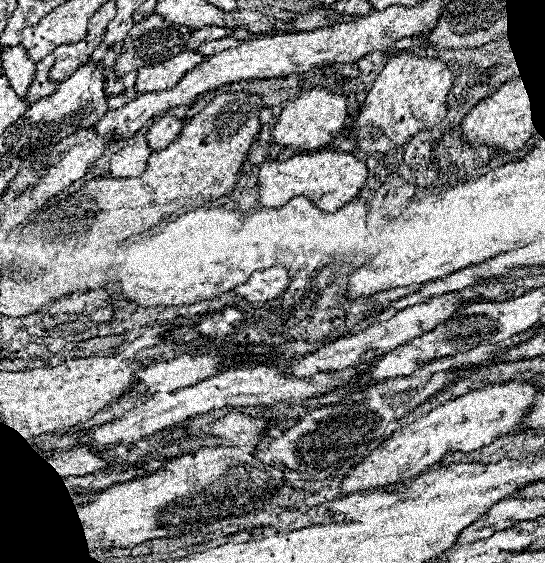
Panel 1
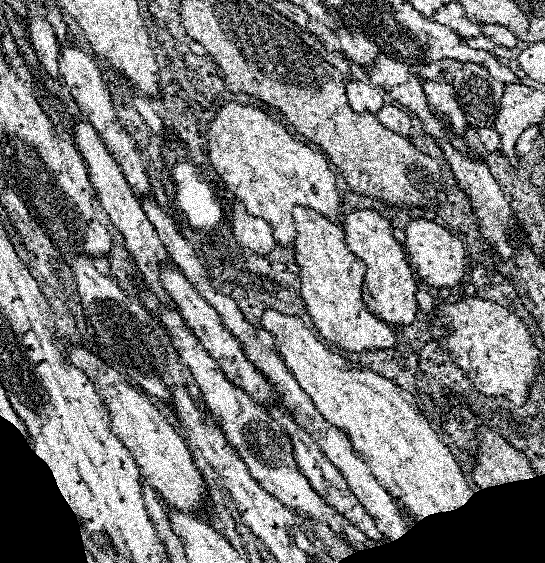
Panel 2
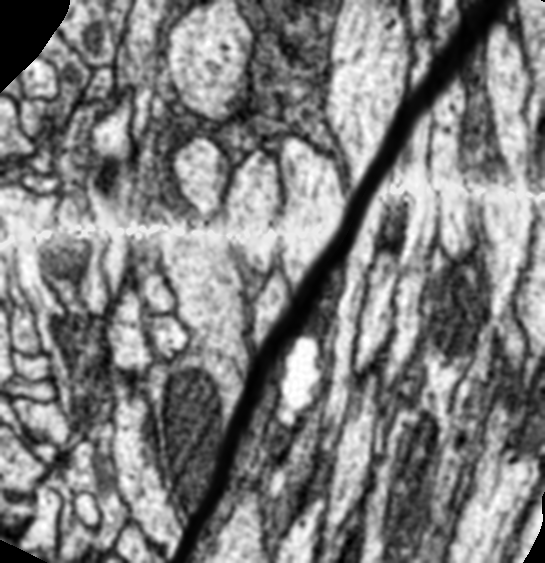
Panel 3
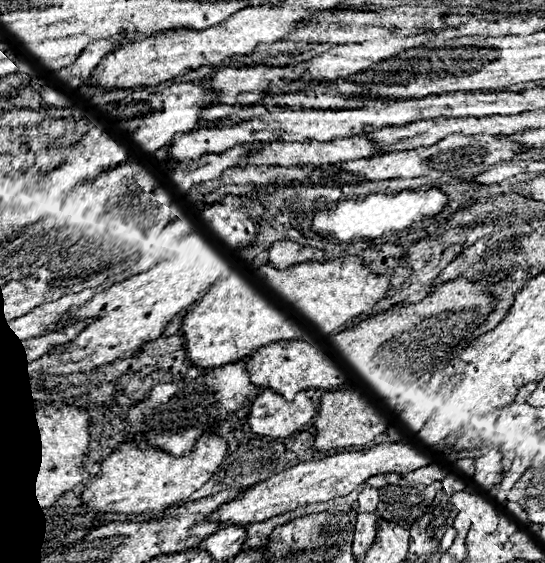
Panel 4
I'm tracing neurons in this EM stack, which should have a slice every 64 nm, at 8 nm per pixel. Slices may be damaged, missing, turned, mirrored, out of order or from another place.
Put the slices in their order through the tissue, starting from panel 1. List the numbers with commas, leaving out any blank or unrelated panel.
1, 2, 3, 4

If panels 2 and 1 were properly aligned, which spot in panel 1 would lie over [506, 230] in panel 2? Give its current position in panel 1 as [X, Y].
[319, 42]

